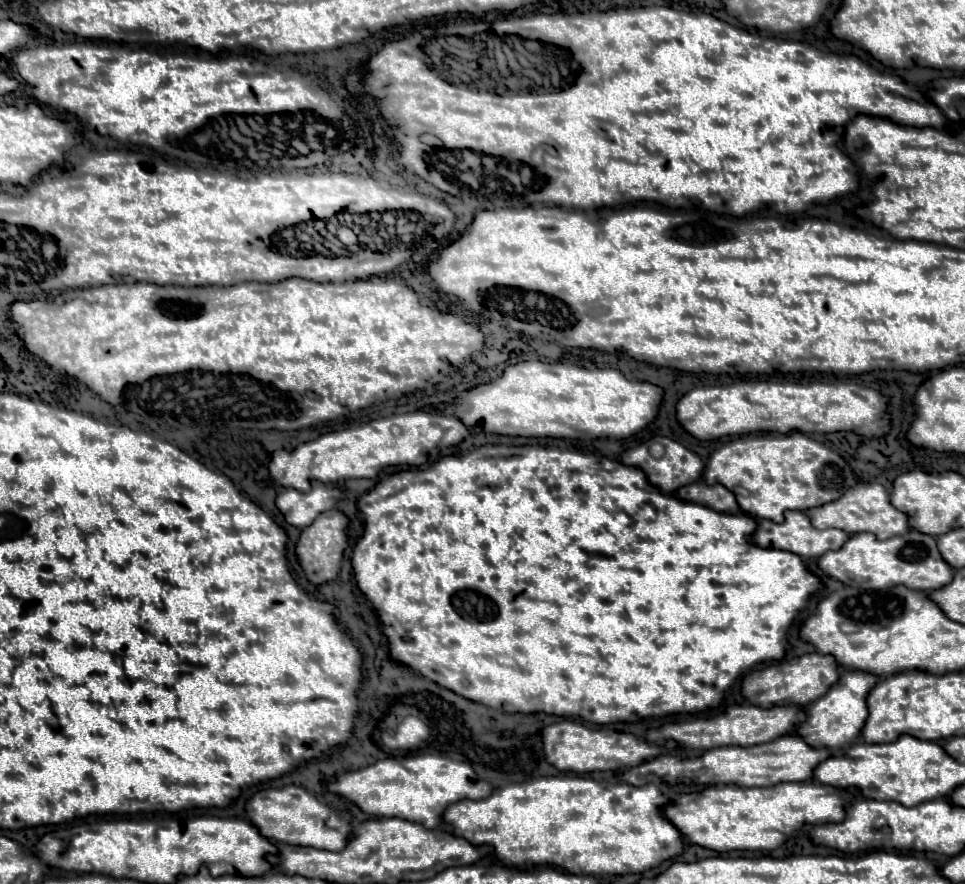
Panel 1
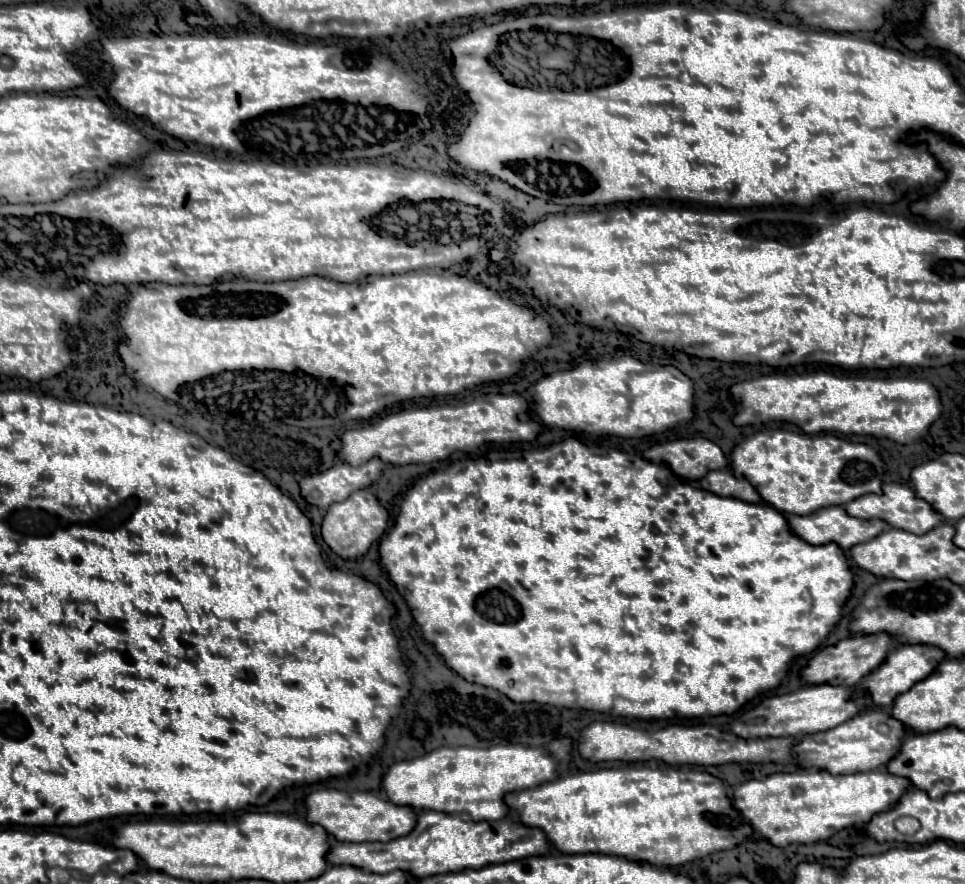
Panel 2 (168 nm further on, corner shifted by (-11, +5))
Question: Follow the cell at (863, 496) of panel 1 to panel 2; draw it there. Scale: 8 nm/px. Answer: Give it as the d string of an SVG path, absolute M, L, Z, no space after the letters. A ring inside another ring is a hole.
M899 482L884 483L879 495L867 493L867 495L861 495L861 497L849 501L845 505L845 511L857 519L881 519L887 525L909 531L909 533L927 533L929 529L933 529L935 525L939 525L943 521L943 517L927 501L915 497L911 486Z

